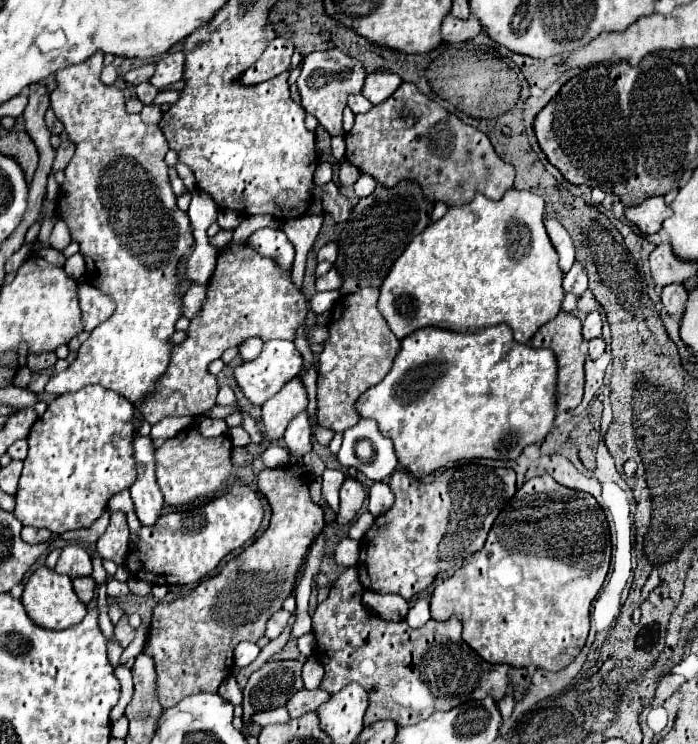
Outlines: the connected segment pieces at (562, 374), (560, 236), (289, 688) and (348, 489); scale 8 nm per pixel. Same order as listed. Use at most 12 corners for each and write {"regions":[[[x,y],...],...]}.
{"regions":[[[559,311],[531,347],[551,347],[559,363],[557,409],[583,399],[581,319]],[[545,219],[547,233],[567,273],[575,261],[569,233],[557,219]],[[267,661],[243,689],[243,725],[303,689],[299,661]],[[355,479],[339,489],[337,523],[351,523],[363,507],[365,489]]]}

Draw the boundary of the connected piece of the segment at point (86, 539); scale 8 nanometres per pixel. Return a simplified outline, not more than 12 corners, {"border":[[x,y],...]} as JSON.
{"border":[[109,509],[93,525],[59,535],[95,549],[95,541],[109,525]]}

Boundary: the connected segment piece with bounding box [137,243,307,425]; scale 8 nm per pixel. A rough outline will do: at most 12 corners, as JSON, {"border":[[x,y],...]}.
{"border":[[249,245],[219,253],[149,425],[215,405],[209,363],[249,337],[293,341],[307,299]]}

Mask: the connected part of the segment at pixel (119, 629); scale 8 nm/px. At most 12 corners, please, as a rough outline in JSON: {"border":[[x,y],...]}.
{"border":[[127,615],[115,625],[115,641],[127,647],[133,639],[133,627]]}

